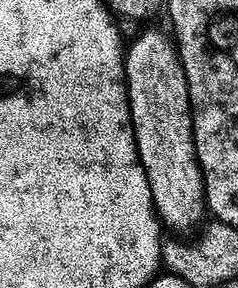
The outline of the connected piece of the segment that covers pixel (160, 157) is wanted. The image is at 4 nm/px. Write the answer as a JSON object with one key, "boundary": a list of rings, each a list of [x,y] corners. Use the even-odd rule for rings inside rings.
{"boundary":[[[145,31],[133,44],[128,44],[125,52],[125,88],[129,91],[129,108],[137,152],[147,173],[147,185],[151,185],[151,197],[158,220],[168,230],[170,227],[173,231],[185,231],[188,227],[195,226],[201,218],[206,218],[207,208],[205,182],[201,176],[201,166],[193,140],[193,110],[189,107],[187,77],[174,40],[170,36],[168,39],[161,31]]]}

